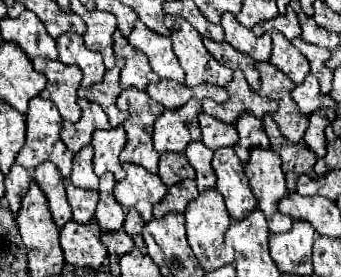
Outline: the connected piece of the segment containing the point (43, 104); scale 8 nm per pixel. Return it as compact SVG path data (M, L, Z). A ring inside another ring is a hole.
M40 95L30 99L28 113L26 113L26 145L18 153L16 161L26 169L34 169L44 161L52 161L64 177L70 177L74 153L70 153L70 149L60 139L60 123L62 117L58 115L58 109L54 107L54 103L50 103L50 99L42 99Z

